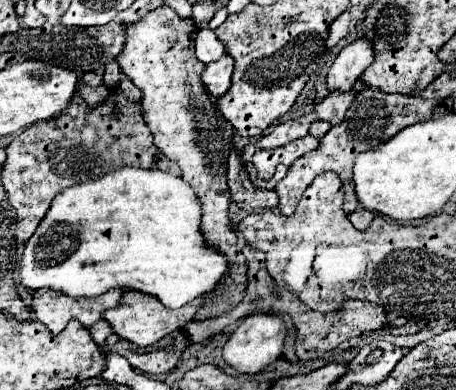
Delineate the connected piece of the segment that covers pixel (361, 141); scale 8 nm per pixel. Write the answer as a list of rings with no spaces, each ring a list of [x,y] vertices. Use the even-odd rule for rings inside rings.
[[[363,86],[355,100],[351,102],[349,110],[347,110],[347,116],[341,124],[333,126],[323,138],[321,138],[321,144],[317,150],[297,158],[287,176],[277,184],[275,192],[279,194],[279,210],[285,214],[285,216],[293,216],[305,188],[315,180],[315,176],[319,176],[321,172],[325,170],[333,170],[339,174],[339,178],[343,180],[343,186],[345,186],[345,214],[351,214],[359,202],[357,202],[357,196],[355,196],[355,186],[353,186],[353,160],[361,154],[361,152],[367,152],[383,142],[387,142],[389,138],[393,138],[397,132],[401,132],[403,128],[411,126],[411,124],[417,124],[417,122],[425,122],[425,120],[431,120],[431,118],[437,118],[439,112],[435,112],[435,100],[425,100],[421,96],[407,96],[407,94],[385,94],[385,92],[379,92],[379,90],[373,90],[373,88],[367,88]]]

